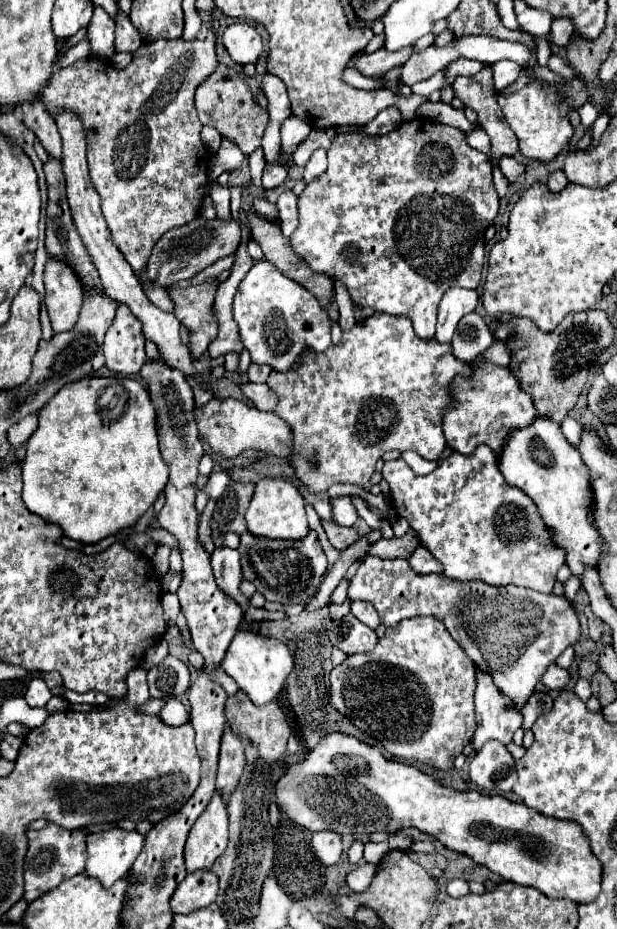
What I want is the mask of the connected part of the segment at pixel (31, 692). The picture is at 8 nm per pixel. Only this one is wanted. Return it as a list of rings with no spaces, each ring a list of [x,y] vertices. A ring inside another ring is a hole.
[[[32,679],[28,685],[28,693],[26,693],[26,701],[30,707],[44,707],[48,703],[48,699],[52,697],[48,685],[42,679]]]

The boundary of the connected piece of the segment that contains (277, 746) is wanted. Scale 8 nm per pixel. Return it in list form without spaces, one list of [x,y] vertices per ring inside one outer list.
[[[238,691],[234,697],[228,697],[228,701],[226,701],[226,717],[228,717],[230,729],[244,743],[246,763],[262,759],[264,763],[274,765],[286,755],[286,743],[288,743],[292,729],[290,729],[290,723],[284,715],[284,711],[278,707],[276,701],[268,703],[264,707],[256,707],[256,705],[252,705],[252,701],[242,691]]]

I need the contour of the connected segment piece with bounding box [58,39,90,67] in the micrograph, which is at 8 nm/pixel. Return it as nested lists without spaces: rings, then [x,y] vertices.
[[[84,39],[84,41],[80,41],[76,47],[72,47],[70,51],[66,51],[66,55],[60,57],[58,65],[60,65],[60,67],[68,67],[68,65],[72,65],[72,63],[78,61],[78,59],[86,59],[88,55],[90,55],[90,43],[88,43],[88,39]]]

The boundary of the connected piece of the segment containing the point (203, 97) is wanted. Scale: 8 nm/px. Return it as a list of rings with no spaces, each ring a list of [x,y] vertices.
[[[220,65],[208,79],[198,85],[196,109],[202,125],[214,127],[222,137],[236,143],[244,155],[250,155],[260,149],[262,135],[268,123],[268,111],[254,101],[250,85],[246,83],[246,77],[240,71]]]

